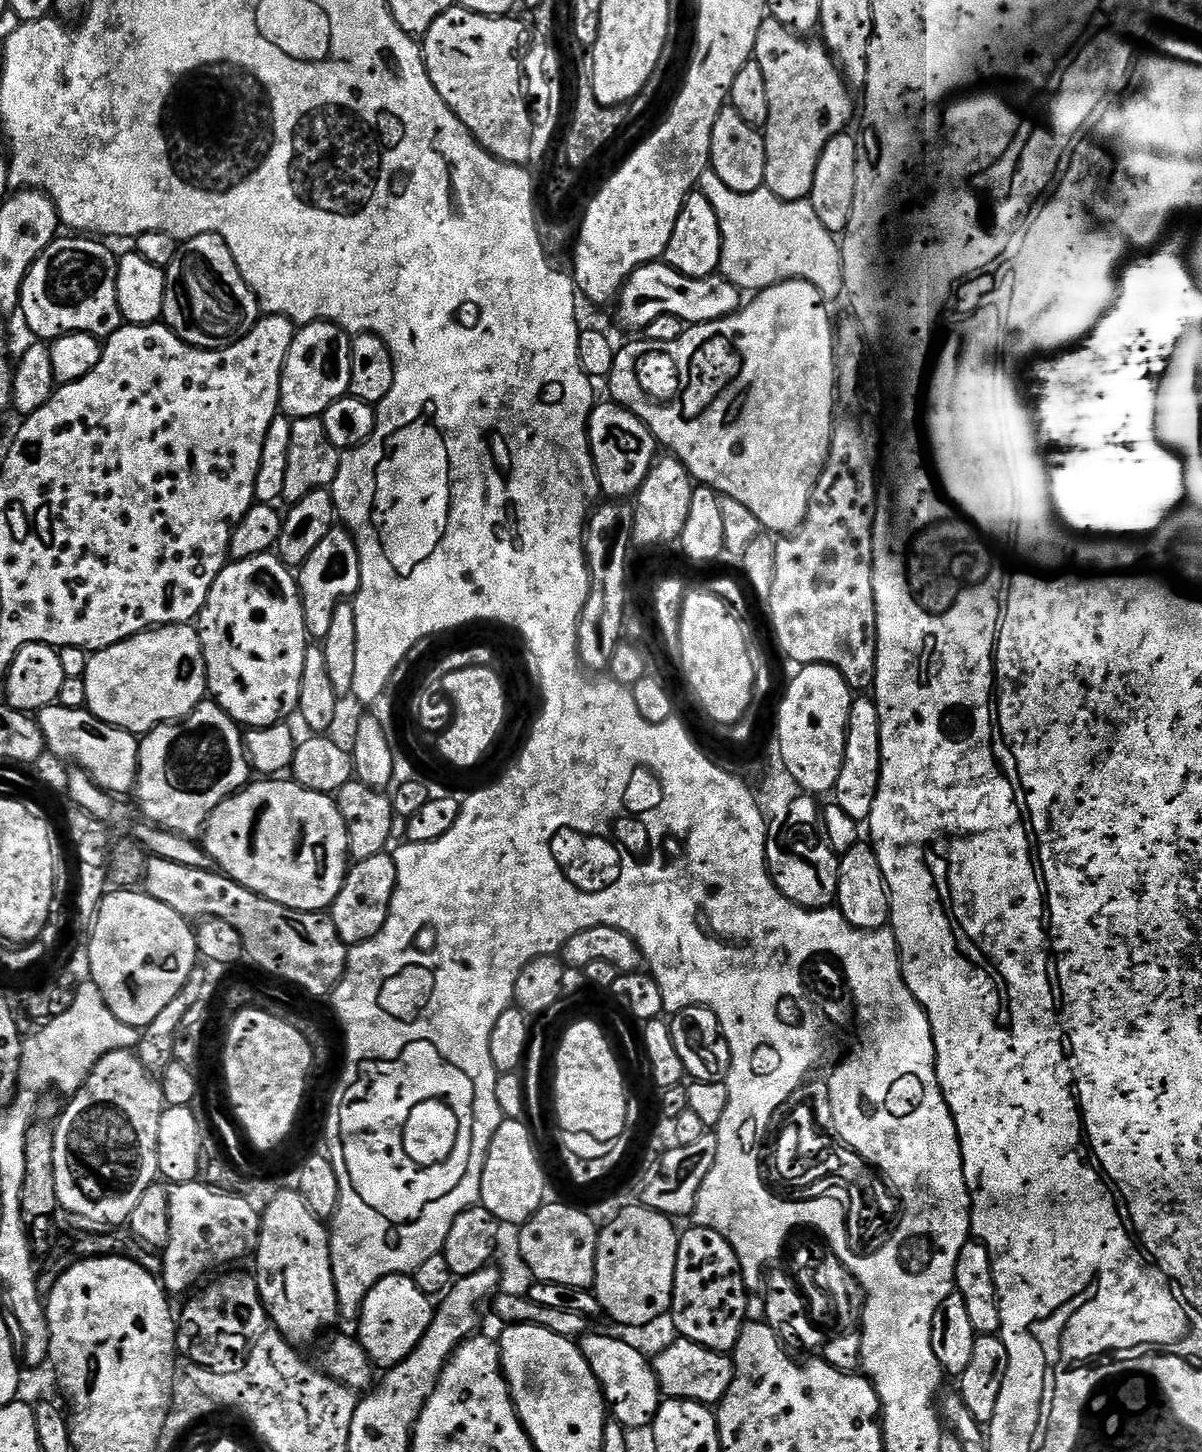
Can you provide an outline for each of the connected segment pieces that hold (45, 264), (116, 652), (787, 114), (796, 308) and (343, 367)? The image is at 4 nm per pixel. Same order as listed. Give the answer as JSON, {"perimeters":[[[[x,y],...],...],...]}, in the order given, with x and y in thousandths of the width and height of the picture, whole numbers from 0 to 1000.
{"perimeters":[[[[53,161],[43,166],[42,169],[25,183],[17,200],[16,217],[20,217],[20,223],[33,236],[42,236],[49,231],[71,229],[81,233],[94,231],[101,225],[98,211],[98,194],[97,194],[97,174],[89,171],[89,167],[70,161]]],[[[135,430],[116,435],[95,445],[77,449],[69,464],[72,488],[85,497],[111,506],[124,504],[133,499],[154,496],[174,479],[173,462],[166,435],[160,430]]],[[[636,12],[634,15],[631,27],[632,39],[629,42],[631,45],[636,44],[634,54],[637,55],[637,63],[642,63],[642,69],[639,71],[642,88],[634,88],[637,105],[636,129],[642,127],[641,132],[651,138],[667,138],[675,133],[677,117],[687,98],[696,91],[706,87],[705,85],[709,83],[709,66],[705,64],[707,61],[685,30],[675,30],[672,28],[674,27],[660,22],[643,12]]],[[[651,193],[640,198],[633,198],[625,205],[626,207],[615,211],[612,215],[596,221],[587,221],[586,223],[577,223],[570,225],[564,233],[557,236],[547,236],[538,233],[523,233],[520,238],[511,247],[511,252],[504,260],[506,270],[512,278],[517,278],[526,284],[542,297],[547,306],[552,306],[558,313],[563,314],[571,321],[573,328],[580,334],[592,336],[599,342],[611,343],[631,357],[633,364],[638,366],[652,366],[649,368],[661,368],[669,363],[672,355],[672,346],[676,344],[676,338],[689,317],[689,310],[692,304],[694,289],[692,283],[697,276],[697,265],[696,263],[696,249],[694,247],[694,223],[689,221],[689,212],[686,205],[677,196],[670,193]]],[[[262,220],[260,223],[252,224],[247,228],[235,255],[233,284],[240,288],[269,287],[272,281],[290,272],[292,240],[290,229],[280,223]]]]}

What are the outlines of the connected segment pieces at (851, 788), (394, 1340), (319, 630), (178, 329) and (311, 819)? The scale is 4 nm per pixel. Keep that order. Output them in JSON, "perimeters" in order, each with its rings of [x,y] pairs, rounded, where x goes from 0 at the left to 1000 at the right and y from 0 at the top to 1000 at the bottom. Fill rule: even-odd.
{"perimeters":[[[[715,478],[710,481],[707,497],[704,506],[704,519],[700,525],[700,533],[694,543],[694,552],[700,555],[707,563],[714,566],[721,565],[728,556],[729,548],[732,541],[734,528],[734,506],[729,483],[725,479]]],[[[322,879],[314,883],[304,891],[303,899],[300,901],[298,922],[306,934],[317,943],[327,942],[334,938],[351,924],[361,903],[360,896],[351,888],[348,888],[345,881],[339,879]]],[[[277,362],[258,379],[258,384],[248,391],[248,402],[250,403],[250,414],[255,426],[255,434],[260,441],[268,442],[275,434],[278,420],[290,412],[295,411],[300,405],[300,385],[298,376],[292,366],[285,362]]],[[[168,161],[152,166],[136,188],[138,205],[136,222],[163,240],[186,240],[200,234],[217,220],[216,208],[201,191],[191,169],[181,161]]],[[[216,536],[188,550],[175,561],[168,571],[168,583],[186,603],[205,613],[252,628],[275,626],[291,597],[290,572],[279,550],[274,546],[253,543],[242,536]]]]}

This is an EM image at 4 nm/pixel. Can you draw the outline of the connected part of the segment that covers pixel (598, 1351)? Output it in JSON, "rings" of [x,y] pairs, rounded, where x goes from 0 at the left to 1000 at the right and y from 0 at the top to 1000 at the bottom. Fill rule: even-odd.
{"rings":[[[496,916],[482,921],[481,925],[498,952],[502,955],[502,963],[507,968],[512,981],[519,985],[542,981],[551,966],[549,952],[543,937],[540,935],[538,937],[527,926]]]}

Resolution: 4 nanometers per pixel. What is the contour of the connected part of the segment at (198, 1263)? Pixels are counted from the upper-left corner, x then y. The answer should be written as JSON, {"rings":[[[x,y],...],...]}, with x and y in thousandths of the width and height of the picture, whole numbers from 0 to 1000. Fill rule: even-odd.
{"rings":[[[169,814],[146,816],[141,821],[141,842],[138,856],[136,857],[135,884],[137,890],[146,891],[156,887],[162,888],[172,876],[192,868],[209,866],[216,854],[216,839],[215,833],[208,831],[208,828],[200,824],[192,824],[191,821],[174,818]]]}

